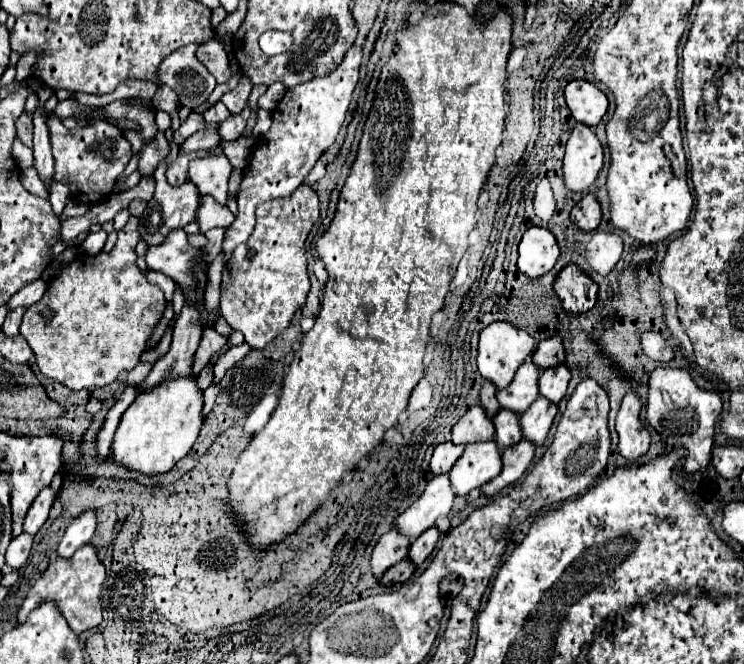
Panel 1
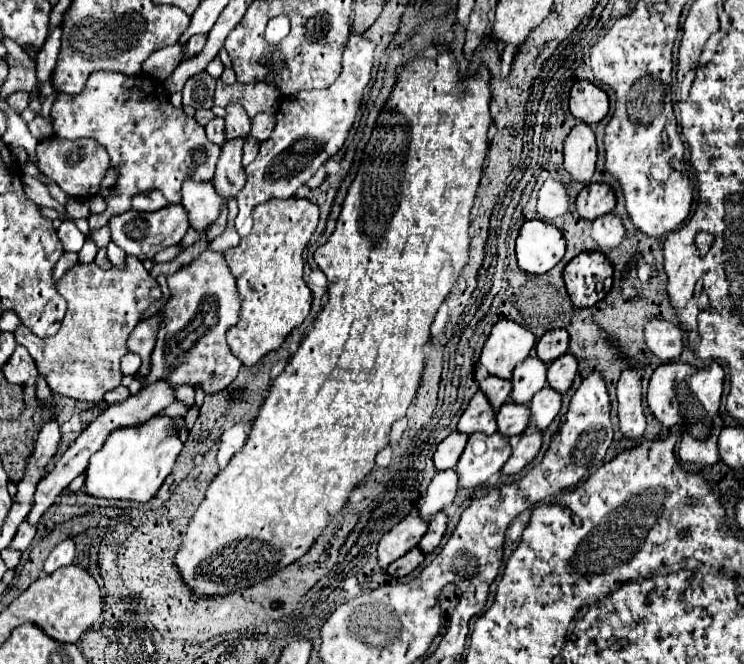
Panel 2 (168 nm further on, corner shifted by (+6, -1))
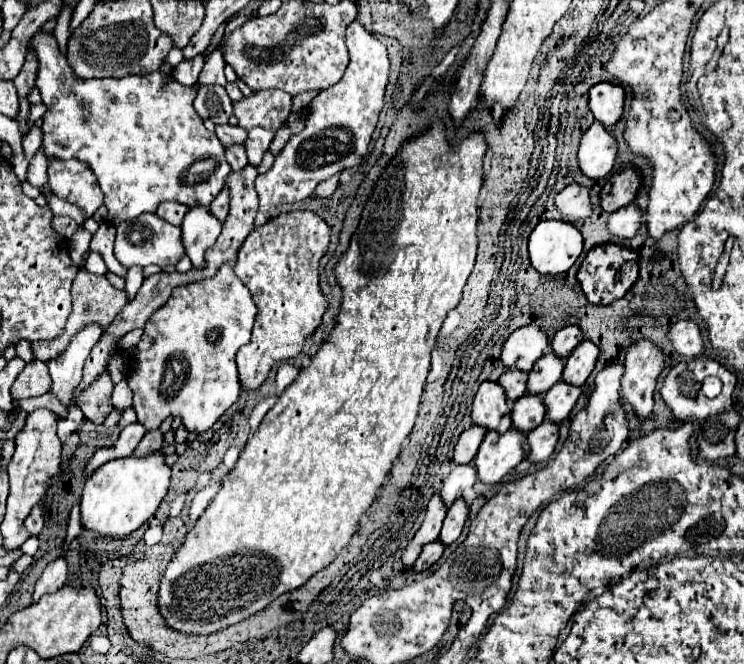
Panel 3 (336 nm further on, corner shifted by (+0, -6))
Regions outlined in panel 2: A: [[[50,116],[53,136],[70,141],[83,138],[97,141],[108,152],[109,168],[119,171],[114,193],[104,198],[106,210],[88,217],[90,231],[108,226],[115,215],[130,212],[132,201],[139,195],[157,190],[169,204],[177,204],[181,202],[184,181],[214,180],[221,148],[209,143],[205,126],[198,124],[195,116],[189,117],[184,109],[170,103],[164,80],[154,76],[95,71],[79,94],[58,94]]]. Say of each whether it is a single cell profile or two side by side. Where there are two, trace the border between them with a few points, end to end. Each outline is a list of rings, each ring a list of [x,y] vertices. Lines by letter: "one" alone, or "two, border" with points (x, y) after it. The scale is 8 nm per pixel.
A: one

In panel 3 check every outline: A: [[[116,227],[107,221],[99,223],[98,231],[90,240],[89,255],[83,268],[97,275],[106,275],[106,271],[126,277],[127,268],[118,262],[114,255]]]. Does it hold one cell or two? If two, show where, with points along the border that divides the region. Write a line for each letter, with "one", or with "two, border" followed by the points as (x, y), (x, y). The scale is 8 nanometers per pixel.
A: two, border (90, 251), (97, 251), (101, 255), (107, 270)

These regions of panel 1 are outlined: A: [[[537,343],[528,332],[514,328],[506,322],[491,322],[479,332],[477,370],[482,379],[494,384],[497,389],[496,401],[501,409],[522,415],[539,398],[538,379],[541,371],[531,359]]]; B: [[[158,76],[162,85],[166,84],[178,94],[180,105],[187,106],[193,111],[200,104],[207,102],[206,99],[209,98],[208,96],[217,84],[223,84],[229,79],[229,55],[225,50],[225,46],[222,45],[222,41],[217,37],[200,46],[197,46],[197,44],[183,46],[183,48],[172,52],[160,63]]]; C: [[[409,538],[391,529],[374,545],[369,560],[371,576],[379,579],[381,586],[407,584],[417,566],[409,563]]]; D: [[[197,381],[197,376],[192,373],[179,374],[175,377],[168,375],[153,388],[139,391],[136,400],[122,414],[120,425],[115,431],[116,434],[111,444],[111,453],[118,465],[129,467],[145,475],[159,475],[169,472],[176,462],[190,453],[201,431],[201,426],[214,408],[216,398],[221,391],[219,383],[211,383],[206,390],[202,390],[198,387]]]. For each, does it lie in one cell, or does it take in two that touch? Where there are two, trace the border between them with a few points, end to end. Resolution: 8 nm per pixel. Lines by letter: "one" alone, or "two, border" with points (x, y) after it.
A: two, border (530, 357), (515, 371), (510, 383), (497, 391)
B: two, border (197, 46), (195, 57), (217, 83)
C: two, border (406, 559), (402, 559), (389, 567), (378, 578)
D: two, border (204, 390), (203, 406), (201, 408), (201, 415), (204, 419)

